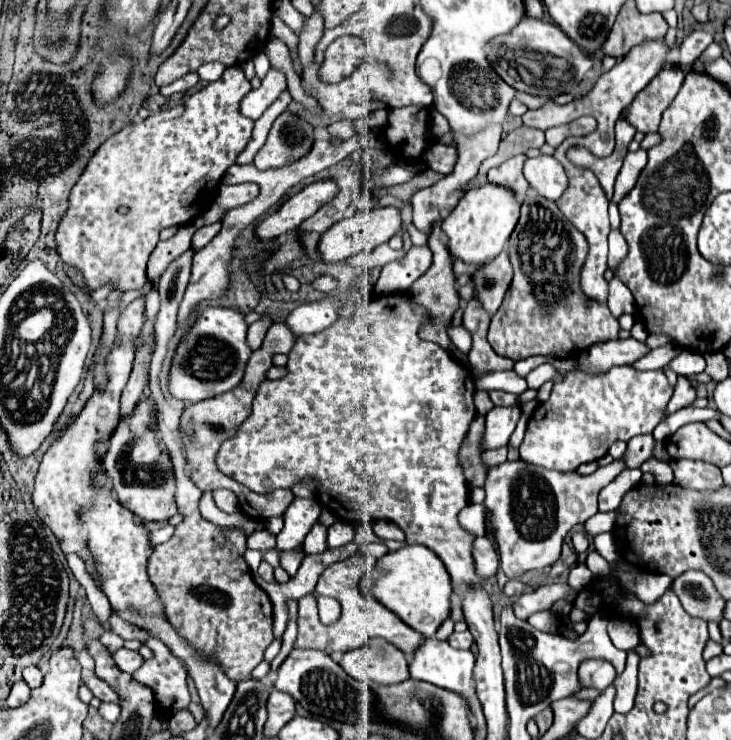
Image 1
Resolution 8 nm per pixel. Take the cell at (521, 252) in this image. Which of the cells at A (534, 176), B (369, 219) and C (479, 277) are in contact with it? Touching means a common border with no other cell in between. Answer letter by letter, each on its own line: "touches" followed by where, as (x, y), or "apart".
A: touches (544, 197)
B: apart
C: touches (510, 281)

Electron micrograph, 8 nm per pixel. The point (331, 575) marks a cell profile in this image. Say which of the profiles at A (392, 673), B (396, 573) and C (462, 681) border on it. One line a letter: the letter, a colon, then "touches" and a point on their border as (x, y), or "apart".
A: touches (381, 638)
B: touches (386, 606)
C: touches (415, 648)

